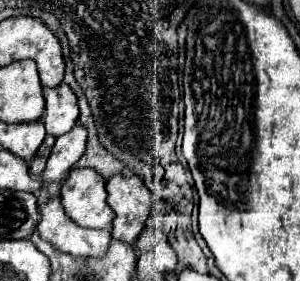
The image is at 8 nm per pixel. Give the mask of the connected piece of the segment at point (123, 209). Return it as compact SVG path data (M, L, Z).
M126 172L110 178L106 182L106 190L108 204L116 214L112 220L112 236L134 246L150 216L150 190L136 174Z

